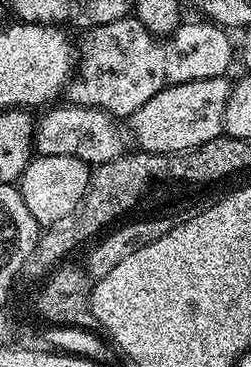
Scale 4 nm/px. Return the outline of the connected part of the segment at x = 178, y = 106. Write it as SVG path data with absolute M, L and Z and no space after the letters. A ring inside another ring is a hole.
M220 75L219 77L211 77L210 79L200 79L199 81L187 81L186 83L180 83L179 85L175 85L174 87L165 87L163 90L161 90L159 93L155 93L155 97L151 97L151 101L147 101L147 105L139 105L139 109L135 109L135 113L133 115L128 116L127 123L129 123L129 131L128 134L131 136L133 134L133 139L135 142L138 143L136 145L142 152L149 152L151 154L178 154L181 151L187 151L187 150L193 150L197 146L205 145L209 141L211 141L213 138L219 138L223 135L223 132L225 130L225 110L227 109L227 101L231 97L231 93L233 92L233 83L228 80L225 75Z

